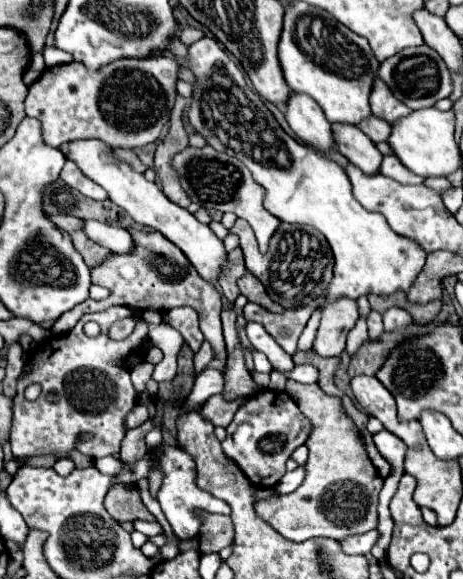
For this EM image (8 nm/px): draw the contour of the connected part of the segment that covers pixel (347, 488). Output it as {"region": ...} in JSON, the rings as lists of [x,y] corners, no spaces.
{"region":[[[287,380],[285,390],[291,392],[303,416],[311,420],[311,432],[305,442],[309,448],[307,476],[295,492],[275,492],[271,500],[259,500],[255,504],[257,514],[281,536],[293,542],[303,542],[315,536],[345,540],[347,536],[377,528],[377,498],[383,488],[383,478],[369,460],[353,418],[343,412],[341,398],[327,396],[317,384],[299,384],[295,380]]]}

